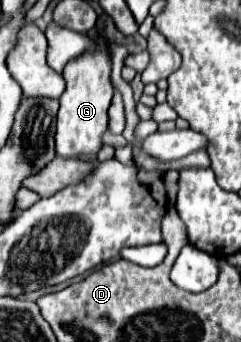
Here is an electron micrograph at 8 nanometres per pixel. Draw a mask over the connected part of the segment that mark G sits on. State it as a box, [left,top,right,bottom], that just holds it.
[57,39,113,157]

